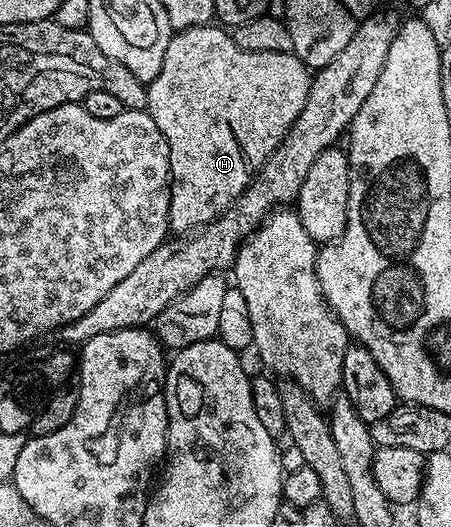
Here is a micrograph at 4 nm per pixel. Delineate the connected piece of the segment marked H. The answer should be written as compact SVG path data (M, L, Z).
M206 25L188 27L169 38L163 69L147 86L148 113L159 125L169 150L169 230L174 236L185 237L214 223L253 184L253 178L299 117L309 96L311 71L287 51L241 51L224 26Z

